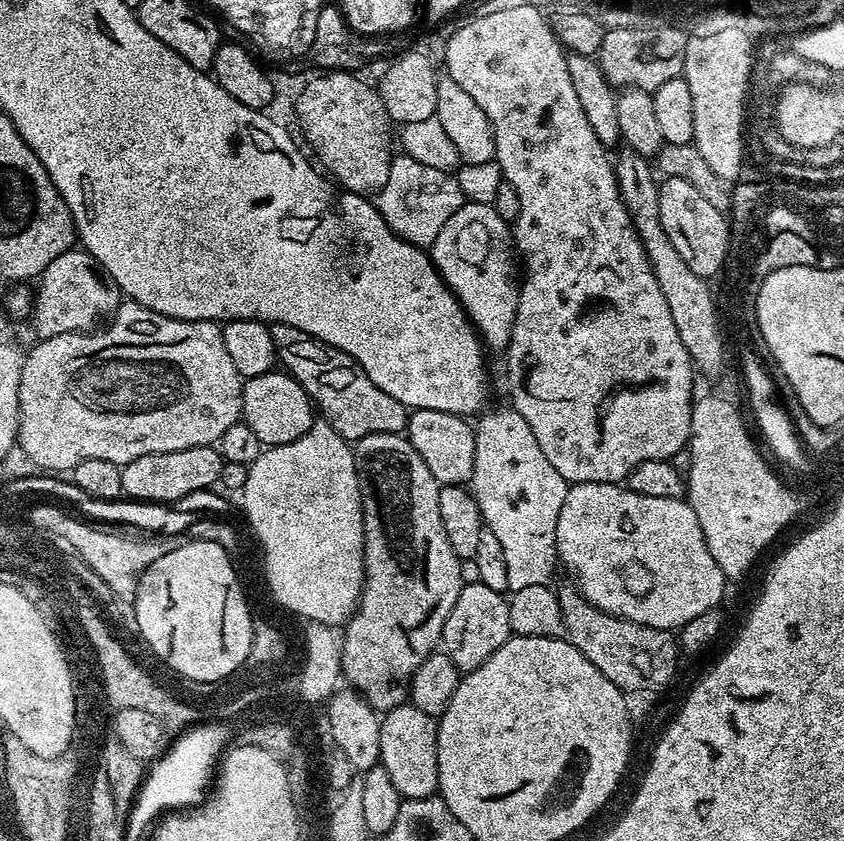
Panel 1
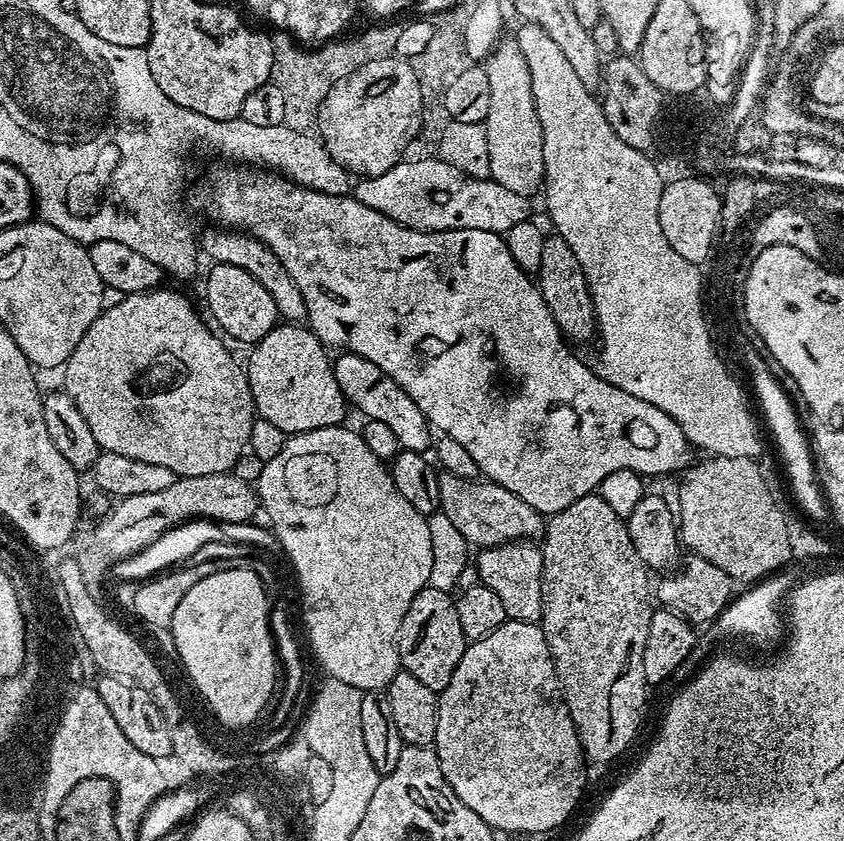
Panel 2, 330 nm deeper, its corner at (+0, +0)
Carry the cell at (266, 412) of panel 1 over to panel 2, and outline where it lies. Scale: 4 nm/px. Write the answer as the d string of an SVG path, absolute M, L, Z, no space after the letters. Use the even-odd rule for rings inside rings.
M277 323L249 352L246 375L252 407L259 419L278 426L285 434L335 428L345 423L346 401L342 390L338 390L332 360L311 328Z

